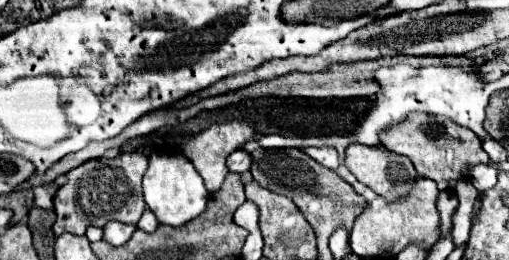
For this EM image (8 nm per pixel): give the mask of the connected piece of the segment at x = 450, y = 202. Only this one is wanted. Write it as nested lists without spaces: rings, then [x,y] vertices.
[[[442,191],[440,197],[438,197],[438,211],[440,211],[440,217],[442,217],[442,235],[448,231],[448,227],[450,227],[450,215],[452,215],[452,211],[456,207],[458,207],[456,195]]]

